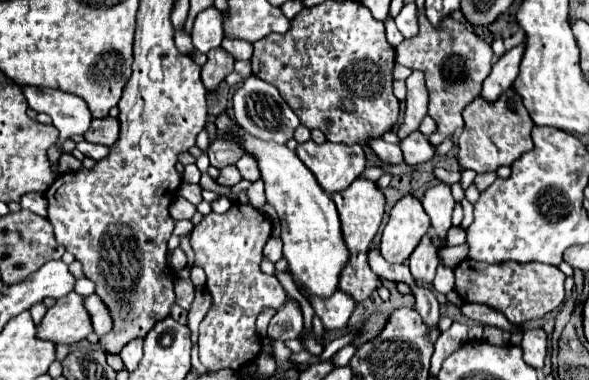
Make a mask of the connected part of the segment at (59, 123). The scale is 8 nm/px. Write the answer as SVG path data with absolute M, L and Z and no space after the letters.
M21 86L21 92L30 108L51 116L53 126L59 130L59 151L63 152L63 144L69 136L85 134L89 130L93 116L89 118L89 108L81 98L55 88L37 86Z

